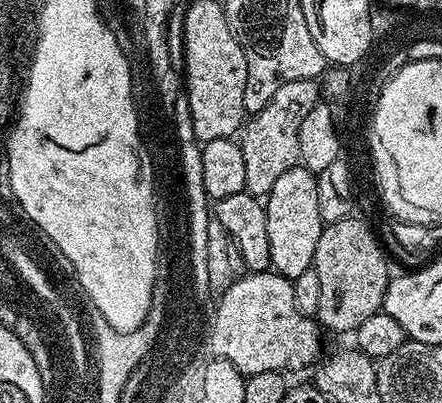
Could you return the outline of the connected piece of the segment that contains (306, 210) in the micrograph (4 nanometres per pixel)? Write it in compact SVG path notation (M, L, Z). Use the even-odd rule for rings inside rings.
M303 166L286 170L278 182L274 182L274 190L266 197L266 230L270 233L271 271L287 280L296 281L300 274L312 268L314 250L318 250L318 238L322 234L325 222L320 213L318 202L317 173Z

